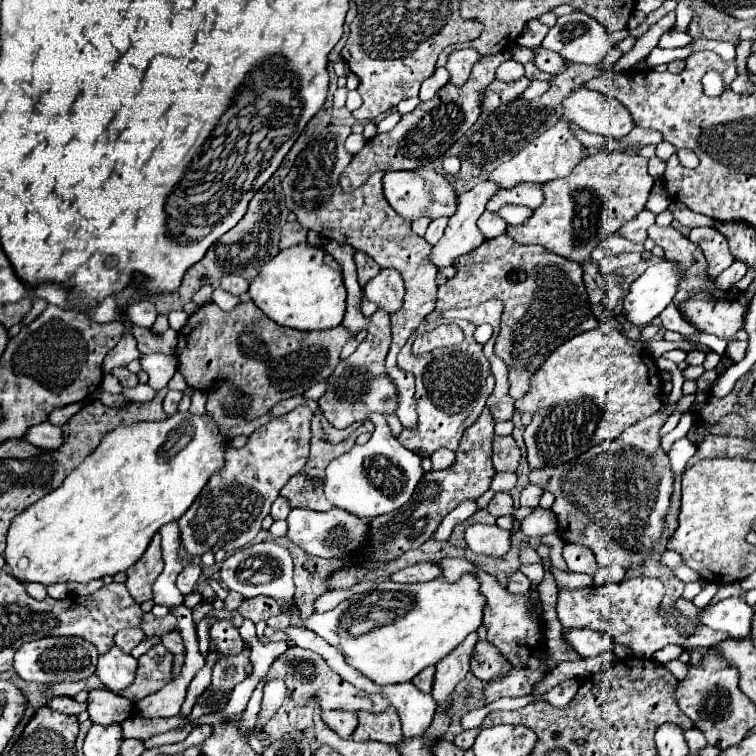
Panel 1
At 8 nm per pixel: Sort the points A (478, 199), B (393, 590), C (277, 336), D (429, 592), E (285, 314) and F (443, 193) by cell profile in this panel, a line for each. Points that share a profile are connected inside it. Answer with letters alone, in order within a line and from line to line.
A
B D
C
E
F

